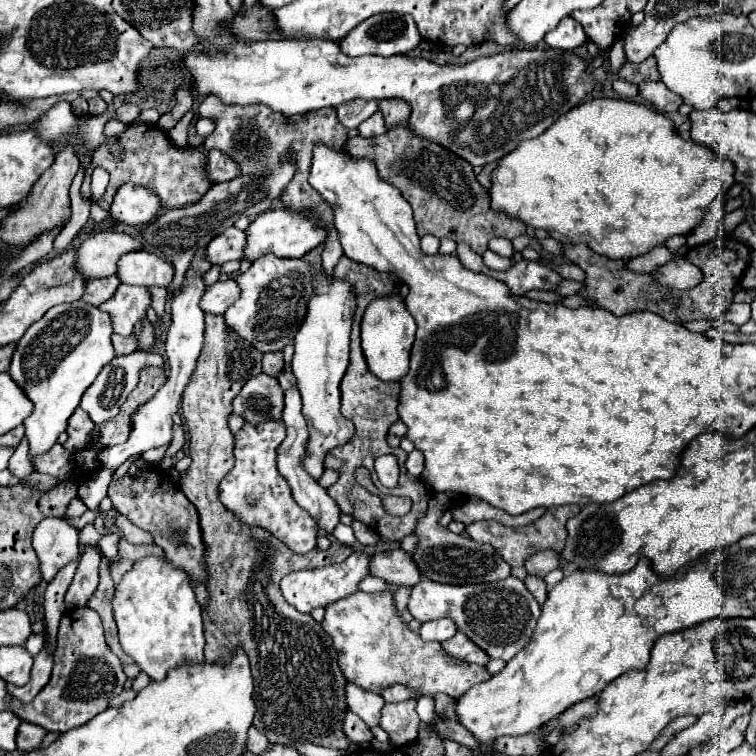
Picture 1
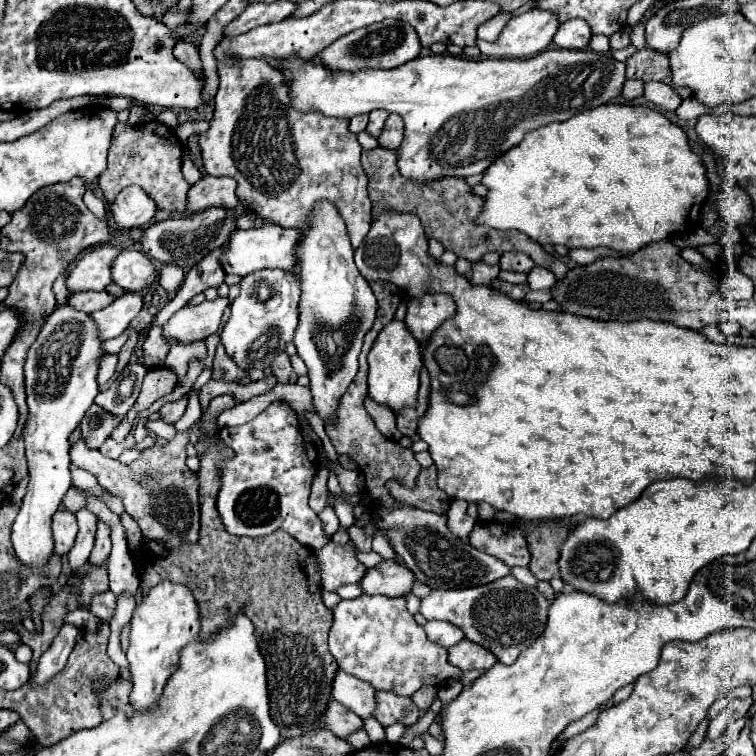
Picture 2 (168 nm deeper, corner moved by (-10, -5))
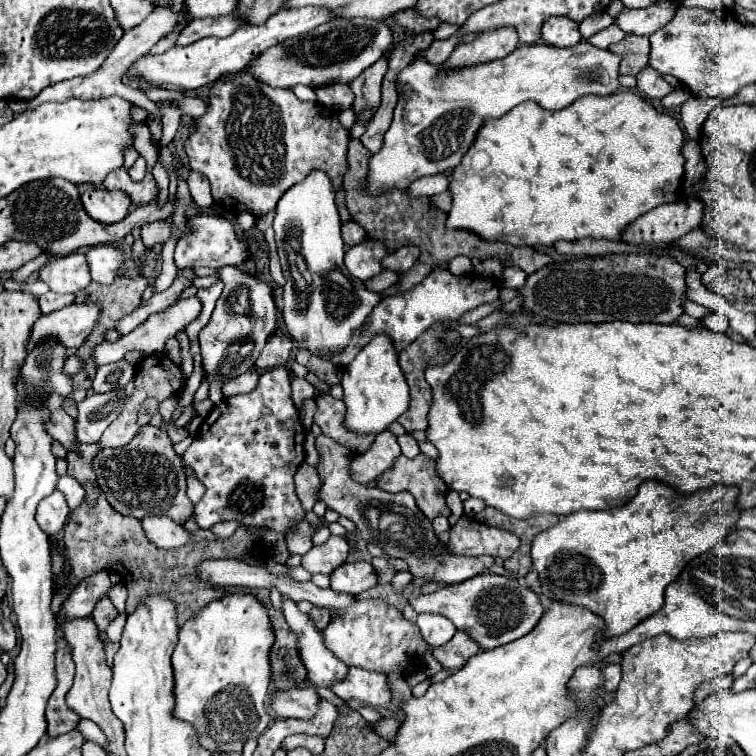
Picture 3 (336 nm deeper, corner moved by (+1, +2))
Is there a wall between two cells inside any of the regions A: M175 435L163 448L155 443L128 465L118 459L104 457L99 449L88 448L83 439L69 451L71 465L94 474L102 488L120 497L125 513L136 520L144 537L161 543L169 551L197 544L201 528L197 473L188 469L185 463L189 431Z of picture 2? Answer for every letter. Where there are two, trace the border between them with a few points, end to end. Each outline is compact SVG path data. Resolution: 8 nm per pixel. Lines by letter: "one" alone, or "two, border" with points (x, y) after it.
A: one

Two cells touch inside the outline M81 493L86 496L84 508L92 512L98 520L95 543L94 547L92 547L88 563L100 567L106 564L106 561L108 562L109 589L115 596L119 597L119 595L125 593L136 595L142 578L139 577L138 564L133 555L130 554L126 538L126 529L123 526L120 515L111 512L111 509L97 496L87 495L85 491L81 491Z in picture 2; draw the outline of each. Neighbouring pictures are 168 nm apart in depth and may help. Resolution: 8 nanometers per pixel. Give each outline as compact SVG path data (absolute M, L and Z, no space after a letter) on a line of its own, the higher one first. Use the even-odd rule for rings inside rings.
M85 491L81 493L86 496L84 508L92 512L98 521L108 524L111 529L111 551L107 561L109 589L117 597L125 593L136 595L142 578L139 577L138 564L130 554L126 529L120 515L111 512L111 509L97 496L87 495Z
M98 521L94 547L88 560L93 566L102 566L108 561L111 551L111 529L105 522Z

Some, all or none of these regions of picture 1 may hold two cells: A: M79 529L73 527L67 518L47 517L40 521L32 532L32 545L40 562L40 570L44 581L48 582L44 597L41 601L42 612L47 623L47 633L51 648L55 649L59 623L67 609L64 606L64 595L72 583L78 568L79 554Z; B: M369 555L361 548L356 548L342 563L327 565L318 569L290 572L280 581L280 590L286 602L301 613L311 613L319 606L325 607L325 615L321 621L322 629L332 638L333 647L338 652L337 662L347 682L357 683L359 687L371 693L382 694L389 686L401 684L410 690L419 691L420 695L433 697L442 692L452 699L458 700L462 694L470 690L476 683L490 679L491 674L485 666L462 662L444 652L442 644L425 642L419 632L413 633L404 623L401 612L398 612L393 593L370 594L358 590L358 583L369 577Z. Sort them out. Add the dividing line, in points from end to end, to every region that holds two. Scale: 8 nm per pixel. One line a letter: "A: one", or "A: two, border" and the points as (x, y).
A: two, border (76, 562), (70, 561), (65, 564), (49, 582)
B: two, border (358, 591), (338, 598), (325, 607)

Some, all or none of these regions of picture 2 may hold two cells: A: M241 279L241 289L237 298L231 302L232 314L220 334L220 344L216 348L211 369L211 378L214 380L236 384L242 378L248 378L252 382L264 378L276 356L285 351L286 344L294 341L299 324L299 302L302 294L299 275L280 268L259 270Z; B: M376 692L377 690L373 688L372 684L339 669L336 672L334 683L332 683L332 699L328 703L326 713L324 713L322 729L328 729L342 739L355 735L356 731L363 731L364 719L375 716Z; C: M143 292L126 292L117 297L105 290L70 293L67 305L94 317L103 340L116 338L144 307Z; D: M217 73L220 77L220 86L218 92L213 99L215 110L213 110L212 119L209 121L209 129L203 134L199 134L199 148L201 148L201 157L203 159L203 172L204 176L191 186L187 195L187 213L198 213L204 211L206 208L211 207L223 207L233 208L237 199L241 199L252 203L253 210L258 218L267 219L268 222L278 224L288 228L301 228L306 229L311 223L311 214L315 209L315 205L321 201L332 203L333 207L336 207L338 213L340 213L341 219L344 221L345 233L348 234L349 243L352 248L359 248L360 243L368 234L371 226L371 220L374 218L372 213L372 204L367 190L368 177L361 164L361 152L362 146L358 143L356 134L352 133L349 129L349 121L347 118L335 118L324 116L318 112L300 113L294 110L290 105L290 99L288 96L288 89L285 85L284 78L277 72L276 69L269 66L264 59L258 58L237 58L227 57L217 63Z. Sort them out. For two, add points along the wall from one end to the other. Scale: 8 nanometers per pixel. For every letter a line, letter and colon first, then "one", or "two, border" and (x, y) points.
A: two, border (220, 342), (225, 351), (244, 370), (258, 368), (265, 372)
B: two, border (332, 698), (354, 711), (363, 719)
C: two, border (117, 297), (107, 306), (90, 314)
D: two, border (204, 173), (230, 176), (236, 183), (234, 194), (237, 198)

